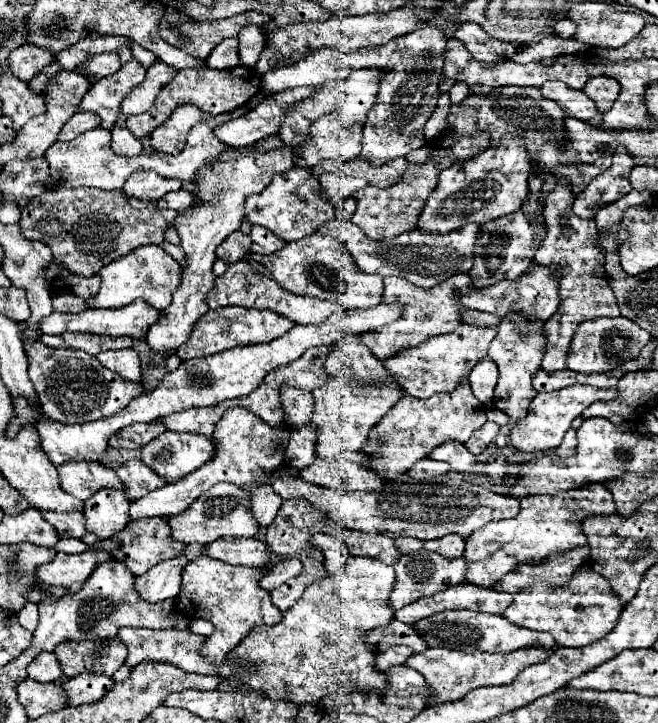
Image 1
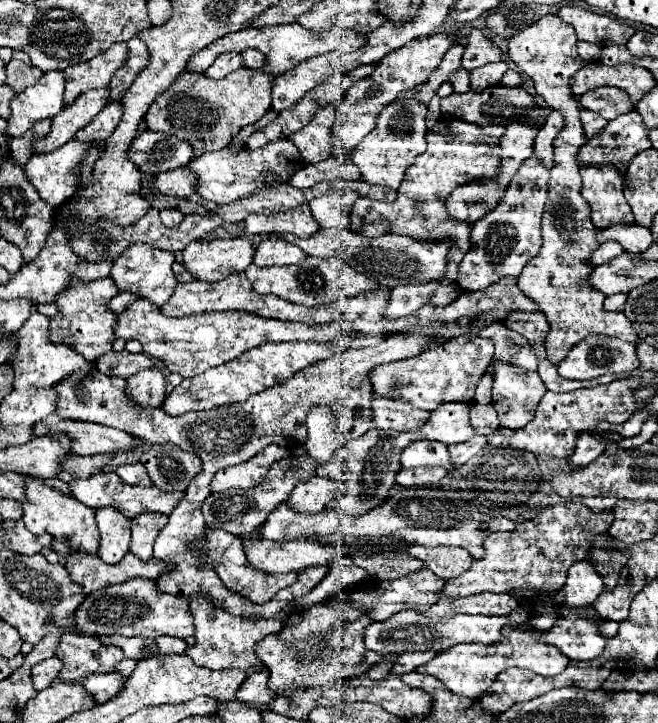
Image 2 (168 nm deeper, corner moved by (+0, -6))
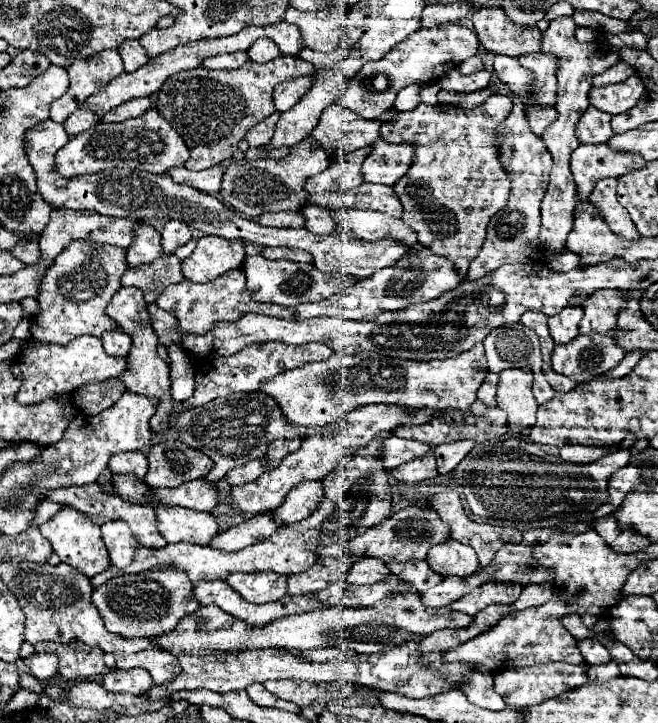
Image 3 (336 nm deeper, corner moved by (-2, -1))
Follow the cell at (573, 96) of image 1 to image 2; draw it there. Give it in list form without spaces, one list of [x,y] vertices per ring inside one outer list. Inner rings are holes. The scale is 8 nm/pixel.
[[[587,109],[581,111],[581,123],[583,123],[587,139],[591,139],[595,133],[599,133],[607,125],[607,121],[603,117],[599,117],[599,115],[595,115],[593,111],[587,111]]]

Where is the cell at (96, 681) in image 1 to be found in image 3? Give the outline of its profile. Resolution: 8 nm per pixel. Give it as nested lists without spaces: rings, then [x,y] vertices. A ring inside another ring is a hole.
[[[145,668],[133,670],[113,670],[105,674],[103,688],[109,692],[129,692],[129,694],[147,694],[155,686],[151,674]]]

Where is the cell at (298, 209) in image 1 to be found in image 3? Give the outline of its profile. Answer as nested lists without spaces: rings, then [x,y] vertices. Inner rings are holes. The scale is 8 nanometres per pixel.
[[[299,210],[295,212],[269,212],[257,218],[261,226],[271,226],[271,228],[301,228],[303,226],[303,214]]]

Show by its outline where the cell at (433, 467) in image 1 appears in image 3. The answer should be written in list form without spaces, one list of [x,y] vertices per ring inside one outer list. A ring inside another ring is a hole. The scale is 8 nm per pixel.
[[[433,452],[413,458],[411,462],[405,462],[401,466],[397,466],[391,476],[403,484],[415,484],[415,482],[423,482],[429,478],[437,476],[437,468],[435,468],[435,456]]]

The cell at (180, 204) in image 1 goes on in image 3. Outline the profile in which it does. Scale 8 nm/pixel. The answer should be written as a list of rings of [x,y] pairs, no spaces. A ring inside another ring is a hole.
[[[169,220],[161,232],[161,246],[165,254],[173,254],[179,246],[187,244],[191,240],[191,230],[185,226],[185,222]]]

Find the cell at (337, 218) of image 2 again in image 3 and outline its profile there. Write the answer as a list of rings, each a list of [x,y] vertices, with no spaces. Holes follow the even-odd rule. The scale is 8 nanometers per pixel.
[[[305,206],[301,214],[305,216],[305,230],[313,234],[331,234],[335,230],[337,222],[333,222],[333,216],[321,206]]]

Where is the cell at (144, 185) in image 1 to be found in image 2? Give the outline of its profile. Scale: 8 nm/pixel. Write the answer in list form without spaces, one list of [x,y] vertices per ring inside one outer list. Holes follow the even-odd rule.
[[[185,167],[157,173],[153,177],[153,189],[161,195],[167,195],[167,197],[185,199],[191,193],[195,193],[193,187],[195,187],[195,175],[191,175],[191,171],[187,171]]]

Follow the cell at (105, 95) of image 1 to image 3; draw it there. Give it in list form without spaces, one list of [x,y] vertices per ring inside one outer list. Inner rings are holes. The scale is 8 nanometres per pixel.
[[[125,40],[119,48],[119,54],[125,62],[125,72],[133,72],[151,60],[147,50],[139,42],[133,42],[133,40]]]

